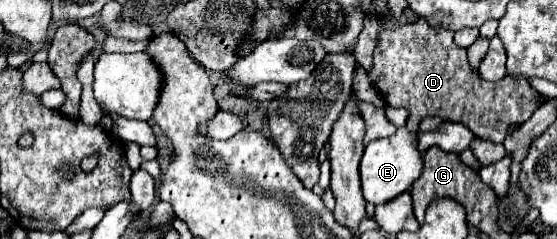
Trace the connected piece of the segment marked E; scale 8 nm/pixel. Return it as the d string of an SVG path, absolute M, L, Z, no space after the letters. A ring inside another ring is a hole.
M399 128L389 138L369 142L365 146L361 160L361 188L365 202L377 206L403 194L405 190L411 188L417 176L421 176L421 168L423 168L423 156L421 152L417 152L417 148L413 148L413 132L407 132L407 128Z

